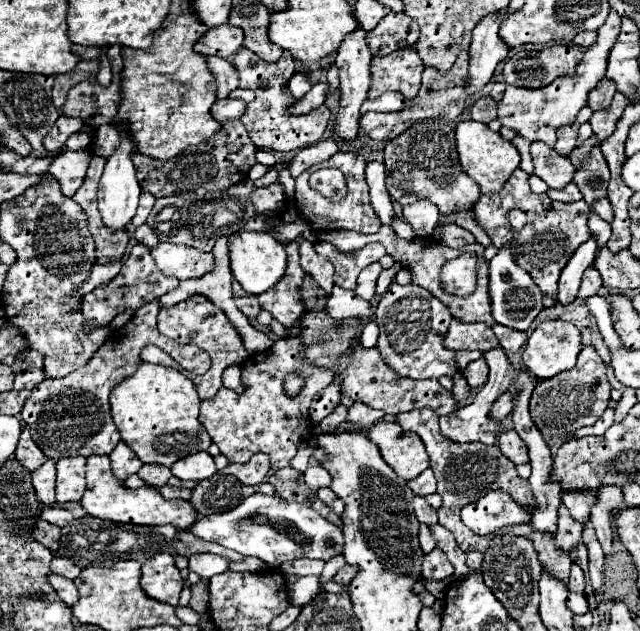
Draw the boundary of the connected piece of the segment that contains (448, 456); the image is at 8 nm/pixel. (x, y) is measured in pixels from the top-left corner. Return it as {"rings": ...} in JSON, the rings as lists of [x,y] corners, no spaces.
{"rings":[[[421,408],[421,410],[411,410],[411,412],[401,412],[397,414],[397,422],[401,424],[403,430],[415,432],[419,434],[419,438],[423,440],[427,454],[431,458],[431,468],[435,472],[437,478],[437,494],[443,498],[443,506],[437,510],[439,514],[439,524],[445,526],[449,532],[453,532],[457,544],[461,550],[471,552],[487,552],[491,536],[479,536],[475,532],[471,532],[459,518],[459,512],[463,506],[467,506],[469,502],[485,496],[491,490],[505,490],[507,494],[511,494],[513,498],[517,498],[517,502],[525,502],[525,506],[533,508],[533,494],[529,490],[529,482],[521,480],[517,476],[515,464],[511,464],[499,450],[497,446],[487,446],[481,442],[467,442],[467,444],[459,444],[453,442],[449,438],[445,438],[439,432],[439,422],[437,422],[437,414],[433,414],[433,410],[429,408]]]}

